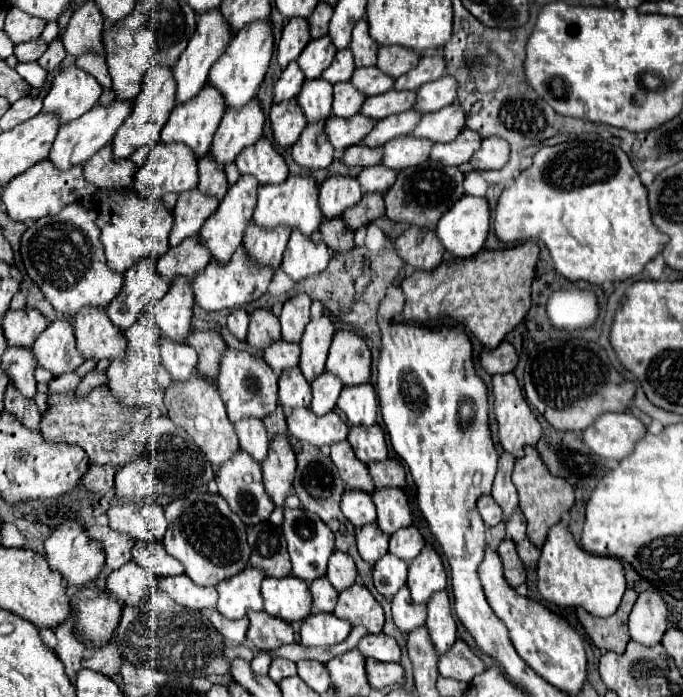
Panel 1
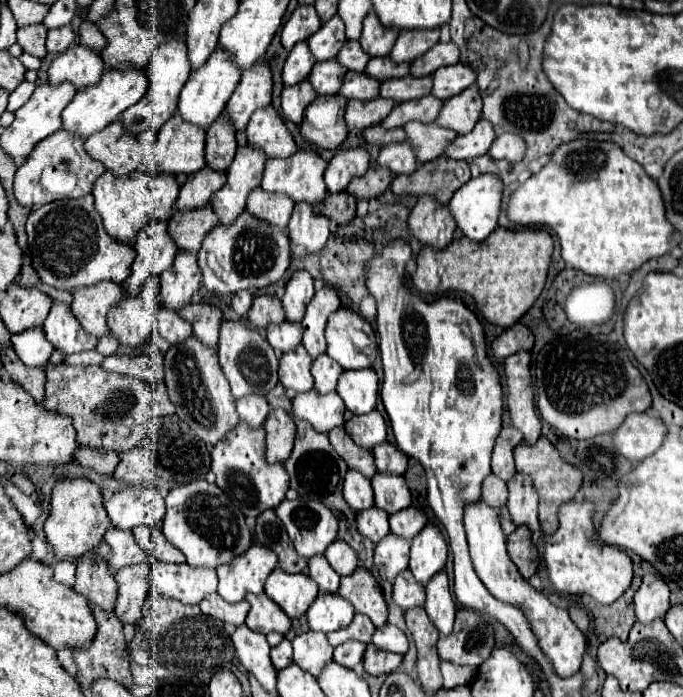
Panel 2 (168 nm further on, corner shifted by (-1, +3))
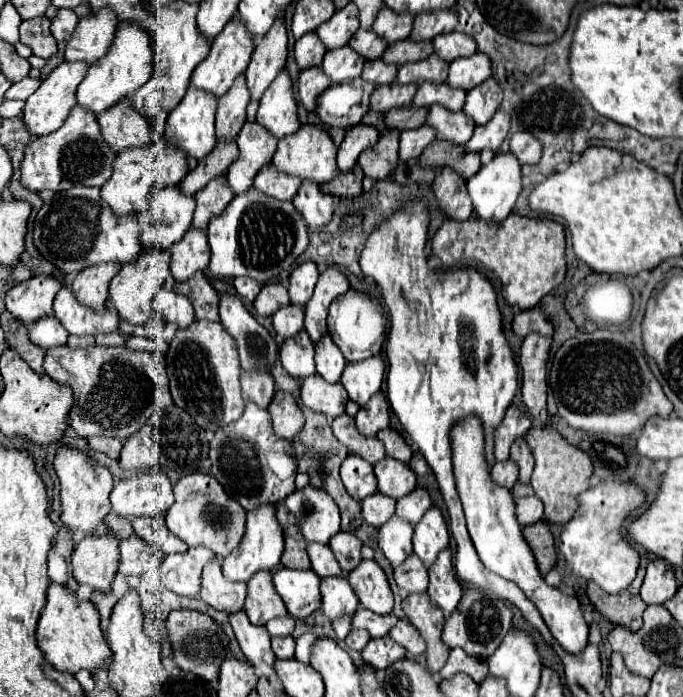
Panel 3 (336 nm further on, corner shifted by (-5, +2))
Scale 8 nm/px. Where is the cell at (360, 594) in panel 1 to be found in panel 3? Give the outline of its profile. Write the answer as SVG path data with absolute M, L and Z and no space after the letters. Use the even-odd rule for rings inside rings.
M361 560L361 564L349 572L349 582L363 608L377 614L389 614L393 610L393 592L385 572L375 560Z

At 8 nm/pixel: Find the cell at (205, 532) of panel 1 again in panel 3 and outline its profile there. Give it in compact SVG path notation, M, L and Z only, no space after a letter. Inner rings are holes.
M193 472L175 484L175 504L167 510L167 526L187 546L207 546L225 558L243 538L245 510L227 496L223 486L219 486L211 474Z

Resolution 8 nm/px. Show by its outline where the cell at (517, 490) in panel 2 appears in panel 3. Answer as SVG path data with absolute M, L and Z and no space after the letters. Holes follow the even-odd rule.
M515 438L513 446L511 446L511 458L519 464L519 480L523 484L529 484L531 472L533 472L533 466L535 466L535 458L533 458L533 452L527 446L525 438Z

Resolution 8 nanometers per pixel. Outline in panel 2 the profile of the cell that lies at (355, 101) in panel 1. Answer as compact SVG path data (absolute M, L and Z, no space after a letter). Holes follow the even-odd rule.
M347 73L339 95L345 99L371 101L379 95L379 81L371 81L371 77L363 77L363 73Z

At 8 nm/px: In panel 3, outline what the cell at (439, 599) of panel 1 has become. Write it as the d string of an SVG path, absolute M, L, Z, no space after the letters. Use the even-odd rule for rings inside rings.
M445 548L437 560L429 566L429 596L431 600L443 610L445 616L449 616L455 610L455 604L459 602L463 588L455 574L453 556L451 550Z

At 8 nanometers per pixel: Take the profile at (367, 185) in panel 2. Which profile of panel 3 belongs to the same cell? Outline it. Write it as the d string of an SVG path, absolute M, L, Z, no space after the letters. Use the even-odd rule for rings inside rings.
M387 130L375 146L367 148L359 156L359 166L371 178L385 178L397 166L397 152L399 152L399 130Z

